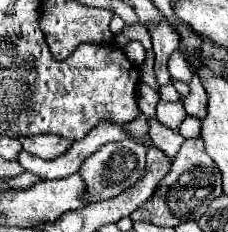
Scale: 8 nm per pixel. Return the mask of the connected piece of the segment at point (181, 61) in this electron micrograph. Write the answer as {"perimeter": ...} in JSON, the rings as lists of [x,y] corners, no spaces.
{"perimeter":[[[179,50],[169,56],[169,72],[171,72],[171,78],[173,80],[191,82],[191,78],[193,78],[193,72],[191,72],[189,64],[187,64],[183,52],[179,52]]]}

